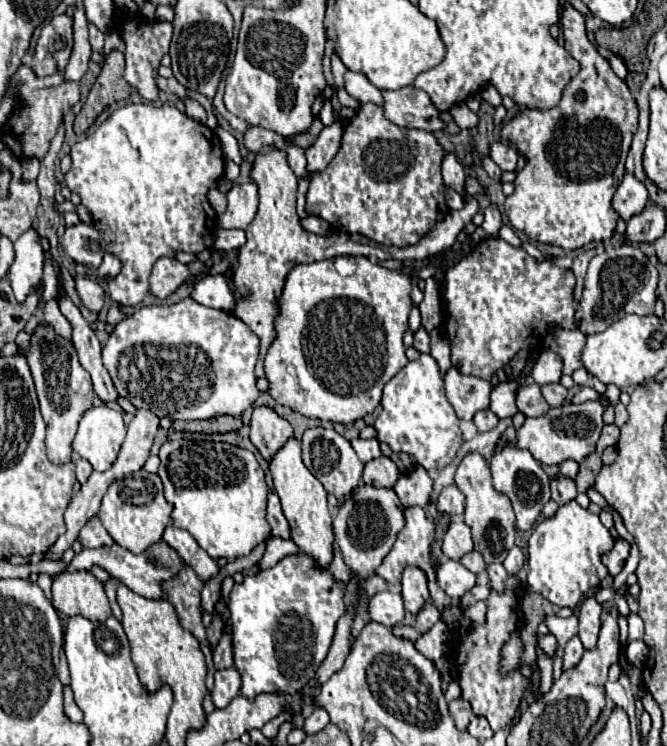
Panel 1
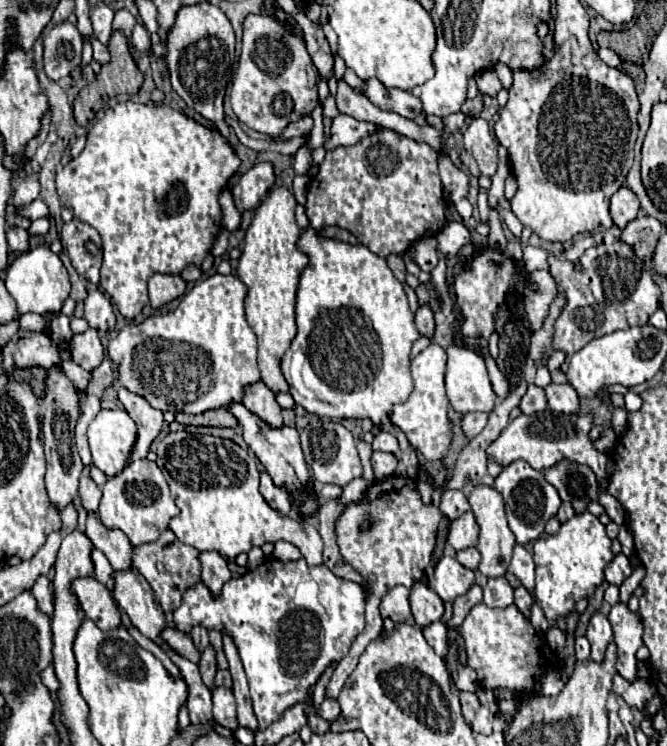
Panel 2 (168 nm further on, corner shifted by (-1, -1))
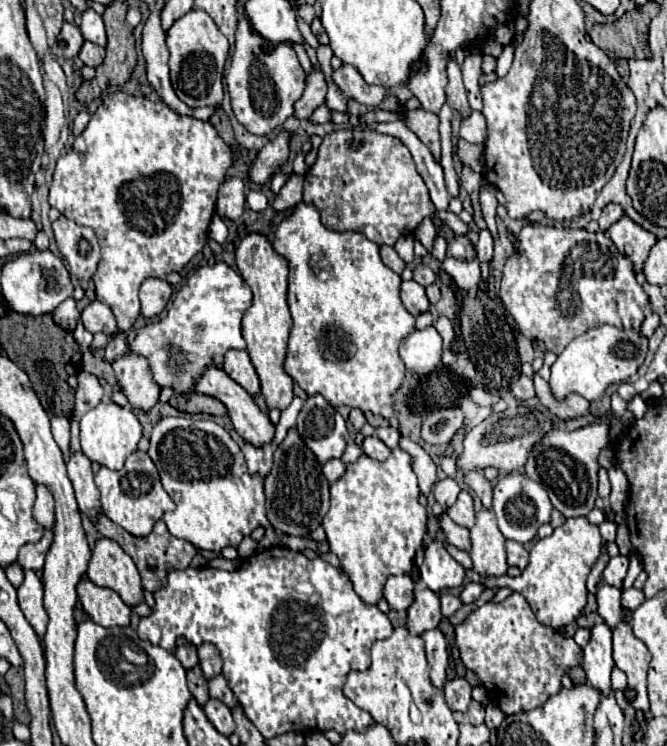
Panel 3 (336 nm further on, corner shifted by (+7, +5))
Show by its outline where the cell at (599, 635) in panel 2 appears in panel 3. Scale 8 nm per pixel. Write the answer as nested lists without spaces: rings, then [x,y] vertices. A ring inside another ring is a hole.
[[[596,624],[590,628],[590,642],[584,648],[582,668],[588,676],[588,682],[600,690],[604,696],[612,692],[610,688],[610,672],[614,668],[612,650],[610,650],[612,630],[606,624]]]

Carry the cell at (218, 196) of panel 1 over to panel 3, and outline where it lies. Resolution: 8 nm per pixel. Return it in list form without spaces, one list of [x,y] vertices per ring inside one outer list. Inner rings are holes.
[[[228,178],[218,190],[216,214],[220,218],[238,220],[244,210],[244,182],[240,178]]]

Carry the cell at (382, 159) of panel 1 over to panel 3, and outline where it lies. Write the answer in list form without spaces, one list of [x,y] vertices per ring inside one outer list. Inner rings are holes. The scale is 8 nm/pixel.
[[[366,128],[356,130],[356,134],[354,134],[354,130],[336,130],[336,132],[324,136],[318,158],[316,158],[314,166],[308,170],[302,202],[318,208],[320,220],[324,226],[338,230],[338,232],[342,232],[342,230],[360,232],[362,236],[366,236],[368,240],[372,240],[378,246],[394,246],[394,242],[400,236],[412,234],[414,228],[424,218],[440,218],[442,228],[448,226],[450,230],[454,230],[456,236],[468,234],[468,226],[458,216],[450,216],[450,212],[440,212],[434,208],[434,204],[428,198],[426,184],[420,178],[420,174],[416,172],[416,166],[414,166],[414,160],[410,156],[408,148],[398,138],[378,134],[378,132],[366,130]]]

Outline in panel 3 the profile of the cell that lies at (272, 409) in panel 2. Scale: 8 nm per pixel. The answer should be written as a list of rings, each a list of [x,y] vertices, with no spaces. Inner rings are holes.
[[[230,350],[224,360],[224,370],[226,374],[238,382],[250,396],[260,394],[260,382],[258,374],[250,362],[250,356],[244,350]]]

